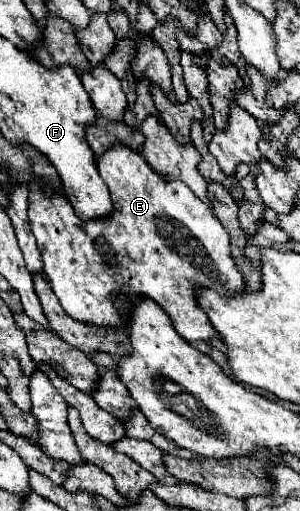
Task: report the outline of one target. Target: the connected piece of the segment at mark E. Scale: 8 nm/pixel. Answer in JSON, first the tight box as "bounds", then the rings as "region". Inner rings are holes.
{"bounds":[28,142,246,340],"region":[[[114,142],[96,158],[98,172],[110,190],[114,210],[104,218],[84,222],[76,216],[68,198],[62,192],[44,192],[40,184],[28,184],[28,218],[30,228],[36,236],[42,252],[44,274],[50,280],[54,294],[68,316],[96,324],[96,326],[124,326],[124,296],[144,294],[152,298],[174,322],[176,332],[192,340],[212,340],[216,332],[208,316],[196,304],[198,288],[214,288],[220,294],[242,292],[246,288],[240,272],[230,256],[230,236],[212,214],[210,206],[204,204],[182,180],[164,180],[152,166],[124,142]]]}

